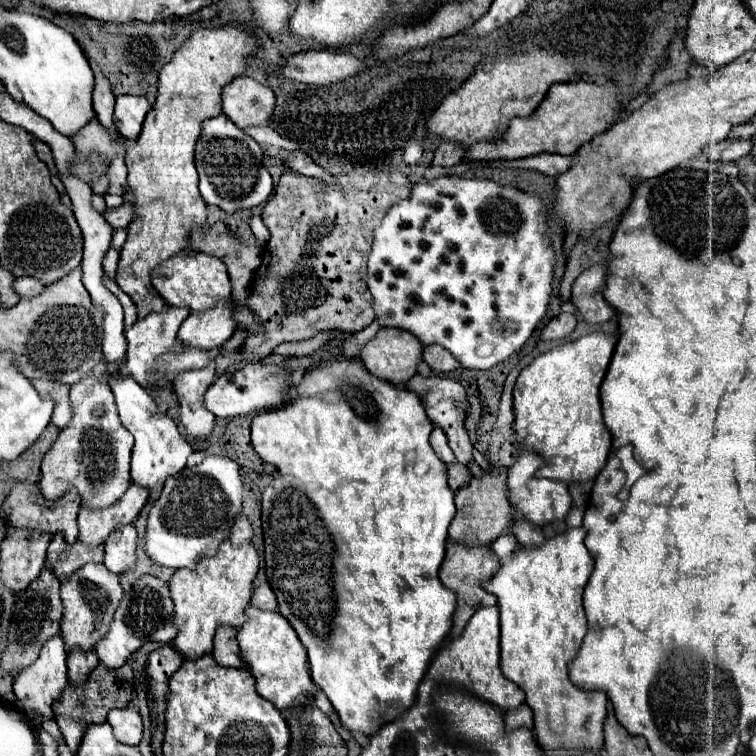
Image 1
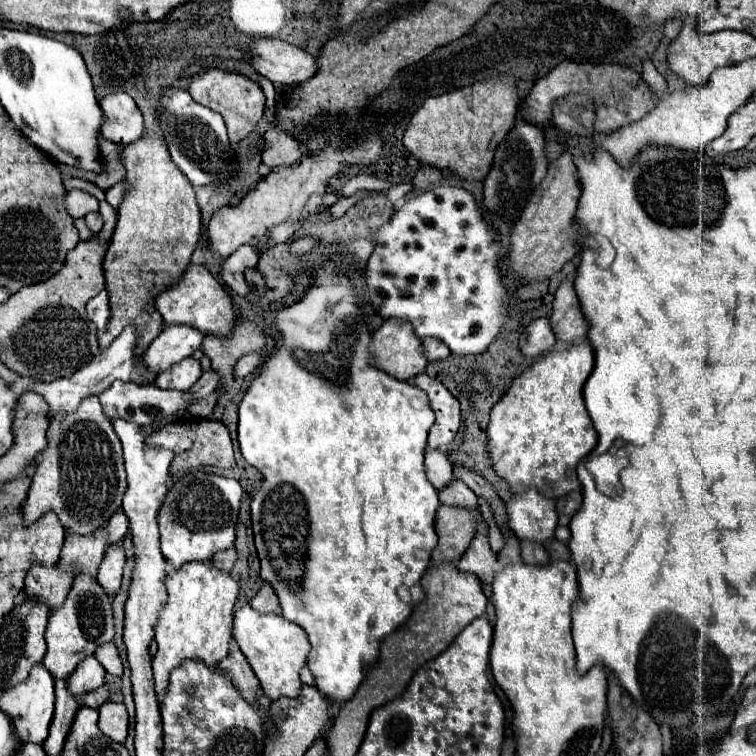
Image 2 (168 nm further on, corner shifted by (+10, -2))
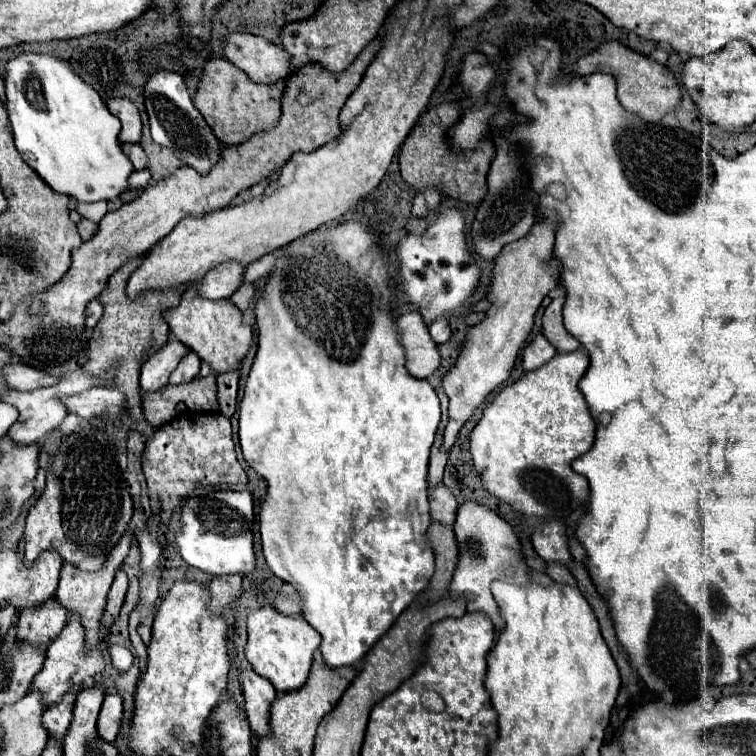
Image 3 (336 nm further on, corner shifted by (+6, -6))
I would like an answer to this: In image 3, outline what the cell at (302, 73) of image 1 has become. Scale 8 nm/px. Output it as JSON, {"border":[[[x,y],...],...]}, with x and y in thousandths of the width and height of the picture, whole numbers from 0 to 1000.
{"border":[[[307,42],[296,58],[296,74],[336,108],[360,111],[365,106],[381,103],[386,98],[384,74],[352,50]]]}

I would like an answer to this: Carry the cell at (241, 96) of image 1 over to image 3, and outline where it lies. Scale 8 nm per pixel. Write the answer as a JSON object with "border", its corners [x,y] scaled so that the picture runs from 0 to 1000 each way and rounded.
{"border":[[[278,77],[270,90],[270,101],[262,111],[257,140],[272,156],[272,164],[283,172],[296,190],[320,190],[331,180],[360,172],[370,156],[370,130],[378,106],[362,111],[339,111],[320,93],[310,90],[299,77]]]}

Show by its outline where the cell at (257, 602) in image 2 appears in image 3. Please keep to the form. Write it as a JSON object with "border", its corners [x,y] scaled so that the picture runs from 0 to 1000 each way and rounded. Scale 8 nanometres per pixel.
{"border":[[[376,772],[370,786],[362,794],[362,804],[368,804],[368,810],[381,812],[381,815],[397,815],[397,791],[394,783],[389,783],[389,775]]]}

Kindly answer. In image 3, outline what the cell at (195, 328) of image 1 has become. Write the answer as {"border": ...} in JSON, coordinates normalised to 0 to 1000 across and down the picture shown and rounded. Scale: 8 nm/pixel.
{"border":[[[225,450],[214,463],[209,463],[204,471],[198,471],[185,495],[185,516],[188,519],[206,519],[222,508],[225,495],[235,484],[238,474],[249,466],[246,458],[235,450]]]}

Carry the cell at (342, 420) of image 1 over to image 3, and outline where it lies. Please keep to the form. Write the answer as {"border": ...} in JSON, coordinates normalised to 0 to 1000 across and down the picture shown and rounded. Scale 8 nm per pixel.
{"border":[[[452,294],[444,299],[423,299],[410,310],[392,315],[376,325],[378,336],[362,349],[362,357],[352,368],[349,384],[339,394],[339,437],[341,466],[336,471],[323,526],[317,532],[317,593],[325,614],[339,622],[354,638],[354,653],[344,675],[344,706],[349,738],[357,754],[384,770],[399,788],[402,817],[426,841],[426,868],[434,881],[468,881],[489,854],[521,825],[529,810],[545,796],[545,791],[561,780],[558,772],[569,770],[574,759],[574,733],[563,712],[569,696],[566,675],[566,603],[582,561],[582,532],[577,516],[566,503],[545,500],[534,487],[534,458],[524,434],[524,423],[516,413],[516,362],[511,352],[511,333],[505,328],[503,310],[481,294]]]}

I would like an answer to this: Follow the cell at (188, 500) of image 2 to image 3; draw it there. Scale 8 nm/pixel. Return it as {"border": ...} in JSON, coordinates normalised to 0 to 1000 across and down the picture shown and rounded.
{"border":[[[286,648],[272,656],[249,659],[241,669],[233,720],[238,735],[275,759],[325,759],[339,751],[336,735],[336,659],[328,648]]]}

